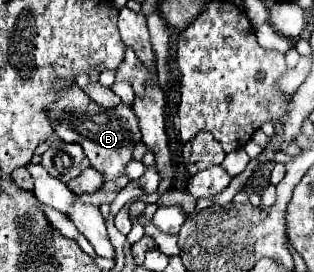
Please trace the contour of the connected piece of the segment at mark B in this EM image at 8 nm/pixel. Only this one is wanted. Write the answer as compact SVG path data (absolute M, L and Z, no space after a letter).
M74 82L58 88L58 98L48 108L46 116L50 124L54 124L54 132L58 138L62 138L64 142L76 142L84 148L90 164L98 172L102 172L104 180L114 180L124 174L124 166L132 160L132 148L140 140L140 128L130 106L118 104L112 110L98 108L98 104L94 104Z

